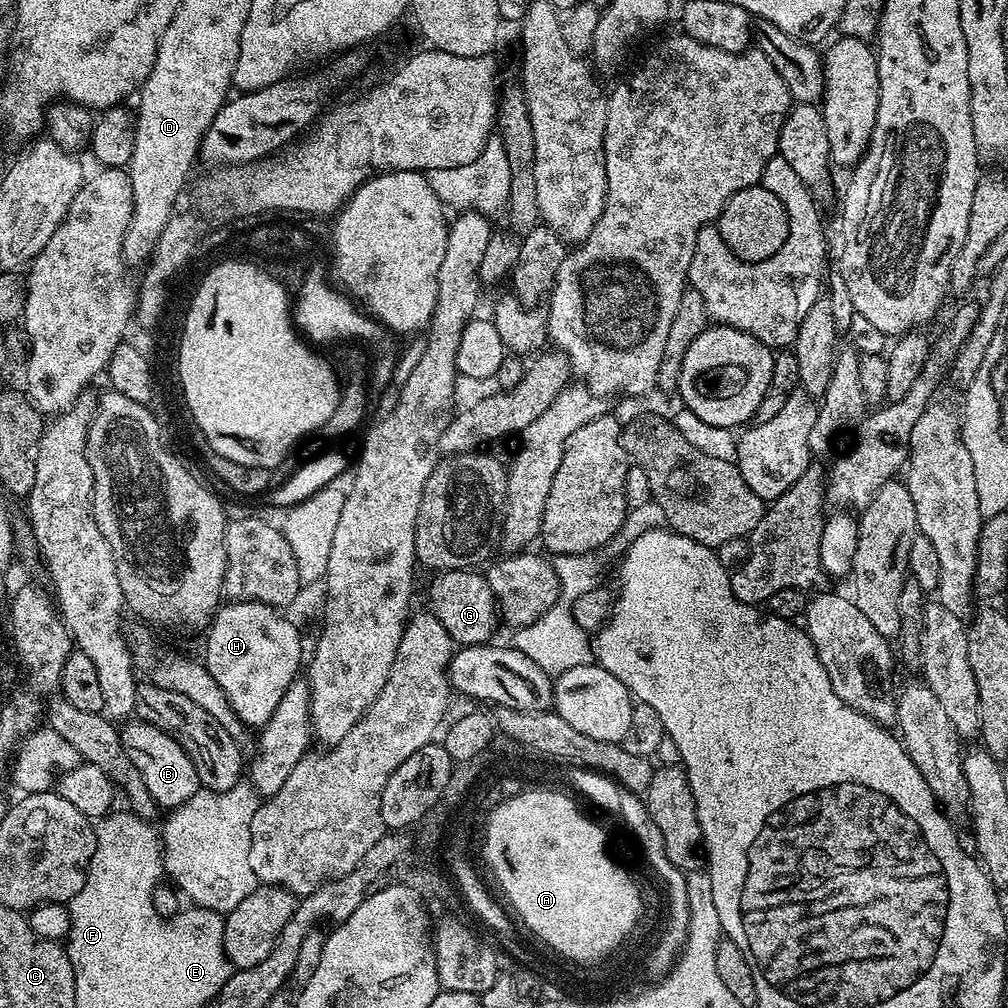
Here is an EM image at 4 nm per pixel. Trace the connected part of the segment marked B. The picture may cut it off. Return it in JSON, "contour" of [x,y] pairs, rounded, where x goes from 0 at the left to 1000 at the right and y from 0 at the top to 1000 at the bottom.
{"contour":[[[131,712],[118,723],[118,727],[129,756],[137,760],[141,768],[141,776],[145,776],[149,790],[160,803],[180,802],[200,782],[196,768],[192,764],[192,756],[188,756],[185,744],[181,744],[179,737],[169,728],[165,728],[165,724],[144,714]]]}

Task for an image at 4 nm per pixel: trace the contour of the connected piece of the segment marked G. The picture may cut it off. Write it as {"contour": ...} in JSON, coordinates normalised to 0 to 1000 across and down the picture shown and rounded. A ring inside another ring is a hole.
{"contour":[[[472,565],[437,567],[425,579],[425,599],[430,611],[442,621],[453,640],[482,639],[489,634],[488,626],[494,620],[494,604],[488,592],[483,570]]]}

